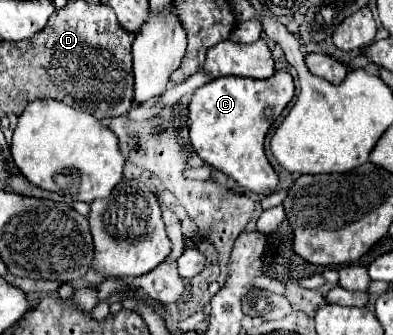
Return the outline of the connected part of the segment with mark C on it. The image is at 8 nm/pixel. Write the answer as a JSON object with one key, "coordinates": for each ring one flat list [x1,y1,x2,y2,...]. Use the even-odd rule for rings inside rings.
{"coordinates":[[282,68,266,80,224,76,200,86,190,104,190,144,212,168,234,178,254,194,270,194,278,186,278,176,264,154,264,138,272,122,294,98,292,76]]}

